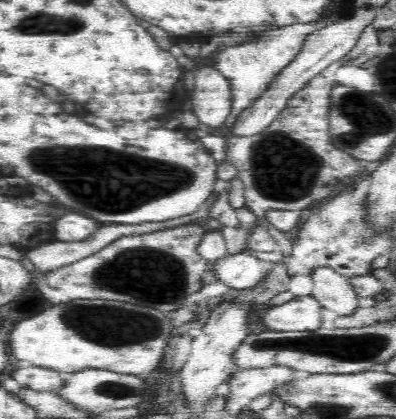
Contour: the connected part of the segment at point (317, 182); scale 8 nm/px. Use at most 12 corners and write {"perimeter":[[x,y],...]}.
{"perimeter":[[337,70],[311,78],[263,132],[226,138],[257,222],[219,229],[248,250],[267,211],[300,210],[363,164],[335,148],[328,122]]}

